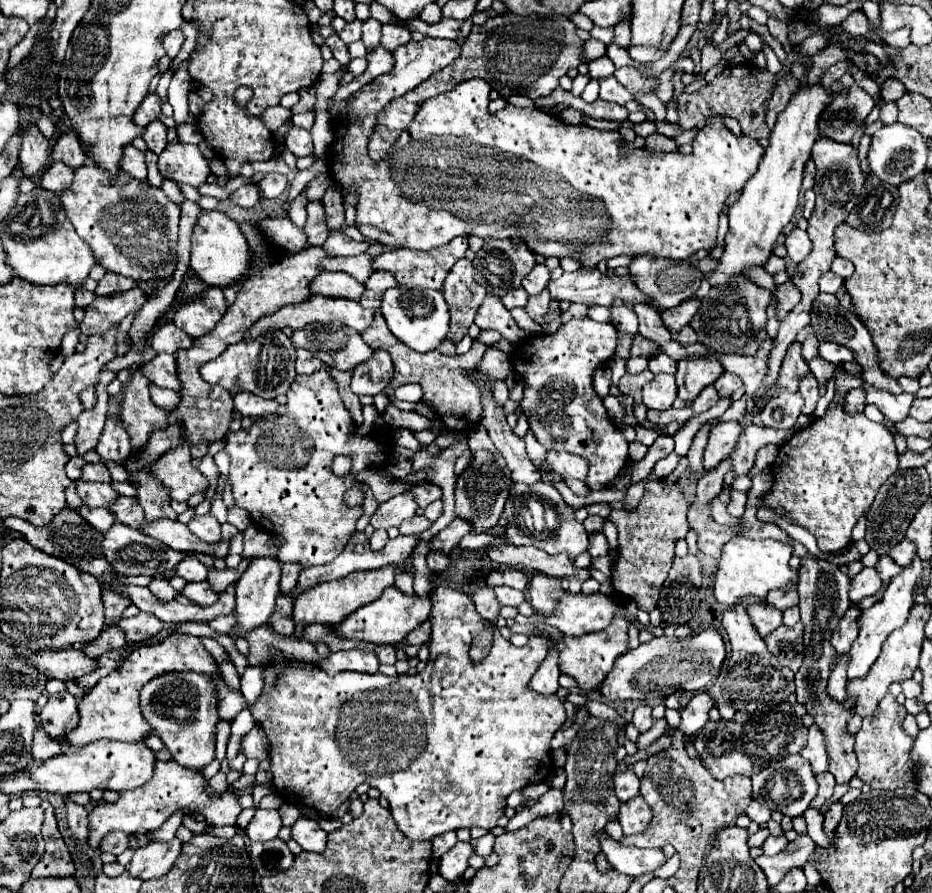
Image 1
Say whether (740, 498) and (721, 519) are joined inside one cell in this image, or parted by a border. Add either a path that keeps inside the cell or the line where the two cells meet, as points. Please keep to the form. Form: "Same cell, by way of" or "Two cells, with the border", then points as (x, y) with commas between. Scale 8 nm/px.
Two cells, with the border (731, 490), (731, 499), (730, 502), (727, 502), (727, 510), (731, 516), (739, 518)

